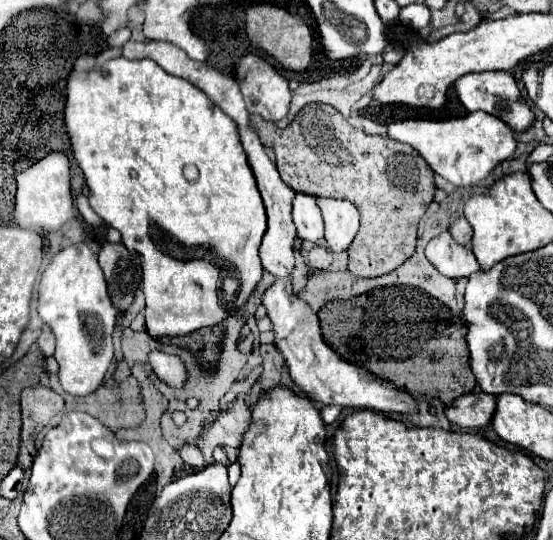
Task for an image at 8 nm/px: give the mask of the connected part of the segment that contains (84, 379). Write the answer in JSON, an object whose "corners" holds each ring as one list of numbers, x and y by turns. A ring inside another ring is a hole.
{"corners":[[72,244,52,258,42,274,38,314,56,336,54,358,60,364,62,388,76,396,86,396,96,390,114,356,112,330,118,312,110,302,96,254,86,244]]}

